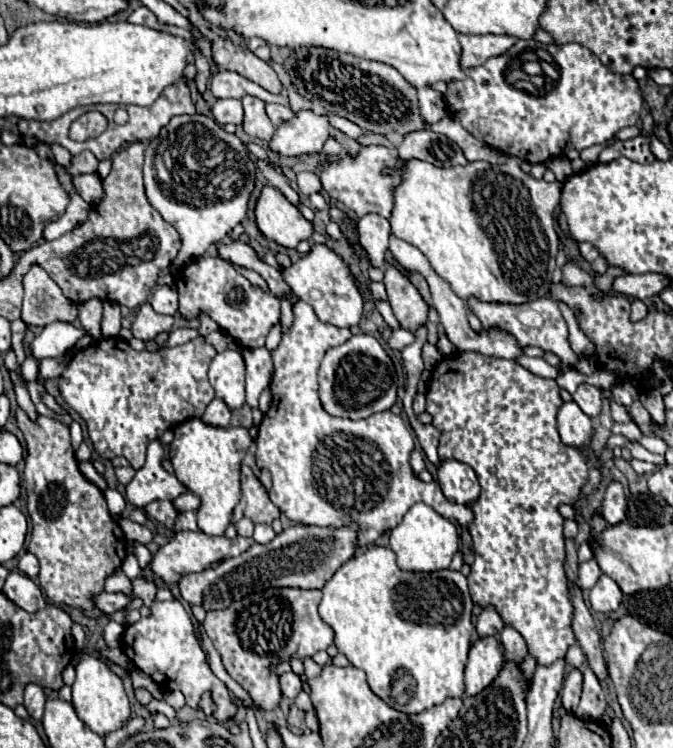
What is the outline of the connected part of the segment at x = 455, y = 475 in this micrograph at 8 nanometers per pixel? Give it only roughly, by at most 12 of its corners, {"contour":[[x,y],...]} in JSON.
{"contour":[[440,460],[438,484],[448,500],[466,506],[480,494],[474,470]]}

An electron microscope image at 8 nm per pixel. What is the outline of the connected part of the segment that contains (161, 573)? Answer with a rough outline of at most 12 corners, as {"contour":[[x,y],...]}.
{"contour":[[176,532],[152,554],[162,582],[242,554],[252,538]]}

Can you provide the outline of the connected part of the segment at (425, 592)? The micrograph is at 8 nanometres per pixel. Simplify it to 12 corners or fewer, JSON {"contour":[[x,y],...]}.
{"contour":[[390,548],[322,588],[336,648],[390,708],[462,698],[462,572]]}

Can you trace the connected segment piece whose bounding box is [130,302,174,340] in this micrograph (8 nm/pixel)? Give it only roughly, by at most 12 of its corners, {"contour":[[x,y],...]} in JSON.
{"contour":[[146,302],[138,308],[132,334],[154,340],[170,332],[172,316],[162,316]]}

